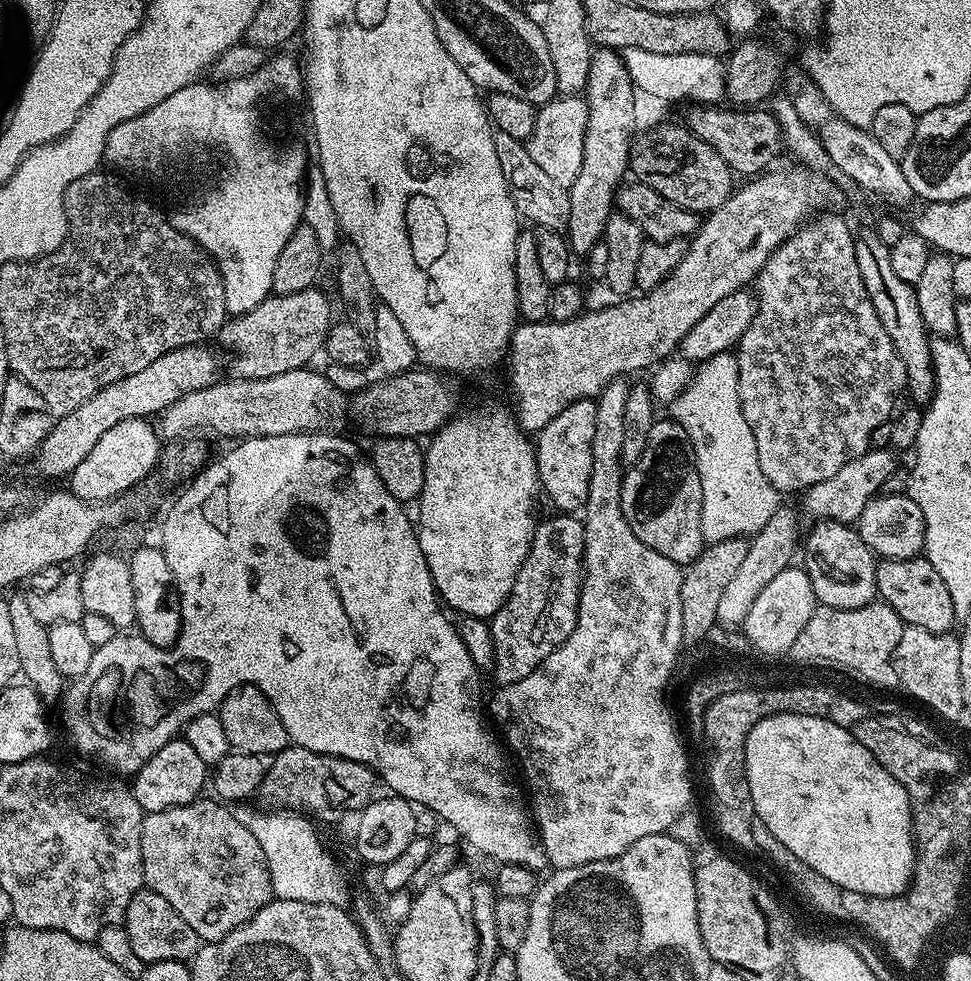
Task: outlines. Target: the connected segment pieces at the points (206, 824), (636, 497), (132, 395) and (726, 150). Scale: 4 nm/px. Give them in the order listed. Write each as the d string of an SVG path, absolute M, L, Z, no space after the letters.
M197 798L170 810L145 815L142 822L142 870L147 888L154 894L162 894L162 898L166 898L166 902L182 914L201 941L211 942L230 934L239 924L245 924L273 899L273 895L266 854L262 854L258 838L254 838L254 834L250 834L238 818L234 818L232 808L227 803L216 798L204 799Z
M653 420L646 450L642 458L625 471L622 486L622 514L626 514L630 530L634 530L650 550L658 550L662 558L670 558L670 562L681 566L694 563L706 546L702 534L702 482L695 463L688 457L689 452L688 435L678 421Z
M198 343L170 350L162 354L162 358L154 358L154 362L146 366L146 370L130 374L98 390L98 394L82 402L78 410L59 417L34 457L37 470L44 476L67 478L78 466L78 462L82 462L82 458L86 458L86 454L94 450L98 438L102 438L102 434L106 434L110 426L118 426L118 422L126 422L130 418L142 420L155 417L178 402L178 398L216 383L222 376L220 360L210 349L204 347L208 346Z
M692 106L688 112L688 121L686 127L693 136L697 136L702 142L706 142L714 150L718 150L718 154L722 154L722 158L732 168L733 173L744 175L744 178L755 178L765 170L771 169L772 164L779 154L780 148L785 147L784 133L780 130L780 123L771 111L760 112L764 110L733 110L731 107L725 106Z

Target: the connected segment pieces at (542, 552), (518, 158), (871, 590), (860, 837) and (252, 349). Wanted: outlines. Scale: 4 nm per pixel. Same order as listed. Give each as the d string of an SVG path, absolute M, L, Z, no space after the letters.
M572 514L552 515L556 516L537 523L532 545L518 570L514 586L504 605L490 618L495 654L492 674L497 680L495 683L500 686L521 681L532 673L554 649L560 647L576 625L580 579L584 577L584 522Z
M496 132L494 135L494 150L498 150L498 162L502 166L502 174L512 191L512 200L516 204L516 211L525 221L533 220L536 228L549 228L555 232L567 233L570 218L570 202L568 190L558 186L550 174L546 174L530 158L528 145L518 138L510 138L510 134Z
M816 520L813 528L809 530L802 540L802 554L804 561L802 567L808 573L810 586L816 595L817 605L825 604L838 610L858 610L862 606L873 603L876 594L876 565L877 557L864 545L859 531L851 524L843 524L837 520Z
M774 714L759 720L750 730L746 738L744 747L744 773L750 786L750 798L756 811L756 820L782 842L790 854L800 858L806 866L812 867L829 879L843 891L858 891L861 894L870 896L901 896L908 891L909 884L912 883L912 872L916 869L916 845L914 843L914 833L912 831L912 803L898 778L894 778L886 769L880 765L878 758L858 742L855 731L838 726L826 718L807 717L806 714Z
M313 286L306 290L298 290L298 294L286 294L267 296L261 304L254 306L241 316L233 316L225 319L218 333L218 341L224 348L233 348L236 351L237 380L257 380L258 378L274 378L278 374L286 374L290 370L298 370L311 365L312 359L323 349L324 339L328 337L334 317L332 317L332 304L319 292L319 287Z

